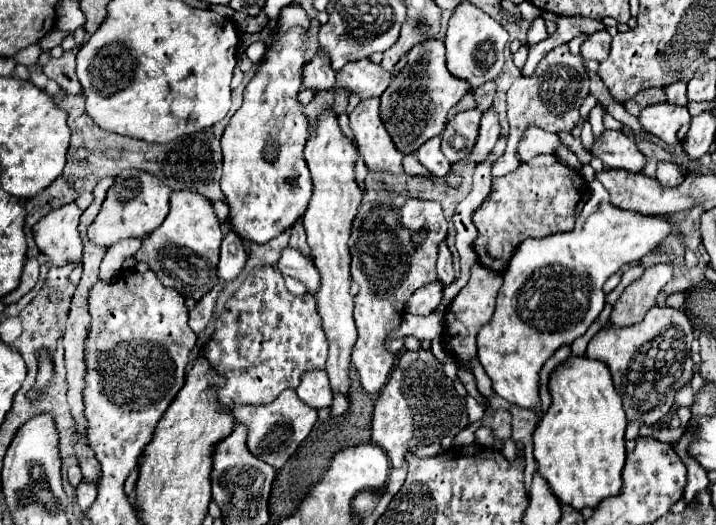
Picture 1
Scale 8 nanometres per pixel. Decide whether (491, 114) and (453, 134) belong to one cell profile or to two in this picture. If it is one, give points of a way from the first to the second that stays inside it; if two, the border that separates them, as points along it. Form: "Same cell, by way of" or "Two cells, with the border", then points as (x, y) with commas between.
Two cells, with the border (468, 161), (469, 156), (472, 155), (473, 146), (476, 146), (477, 143), (480, 121), (483, 112)

